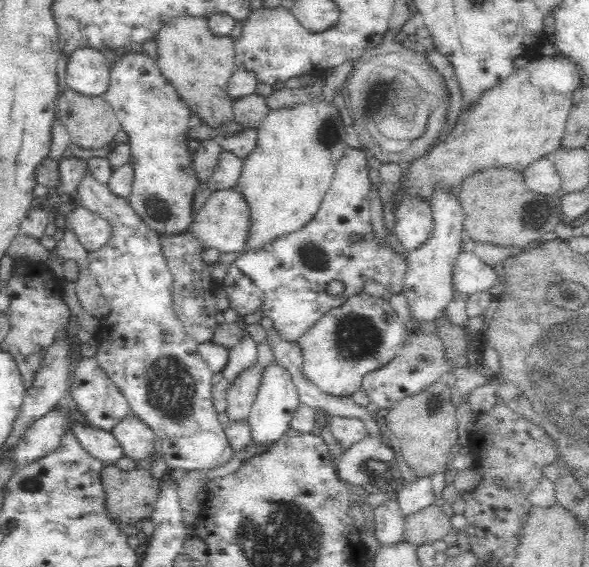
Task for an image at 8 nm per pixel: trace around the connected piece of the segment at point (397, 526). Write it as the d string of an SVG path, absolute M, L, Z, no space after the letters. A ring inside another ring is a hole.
M384 501L373 508L374 533L380 544L398 543L403 535L404 520L400 514L399 501Z

